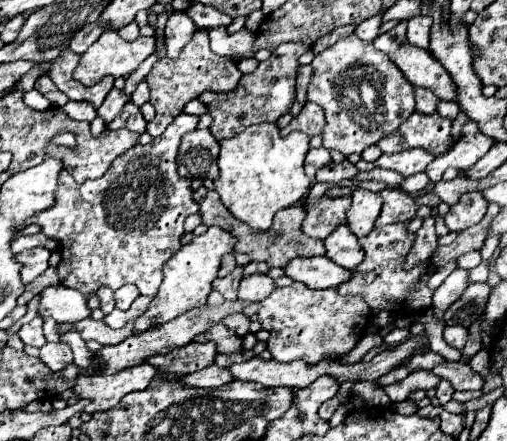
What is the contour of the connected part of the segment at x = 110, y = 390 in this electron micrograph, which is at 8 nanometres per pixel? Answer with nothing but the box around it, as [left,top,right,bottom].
[73,364,159,414]

